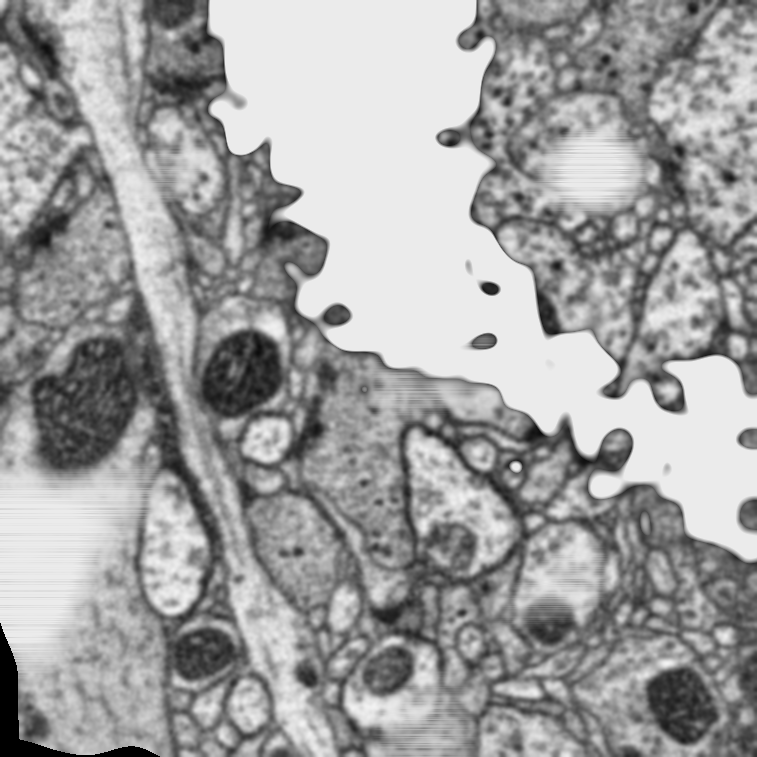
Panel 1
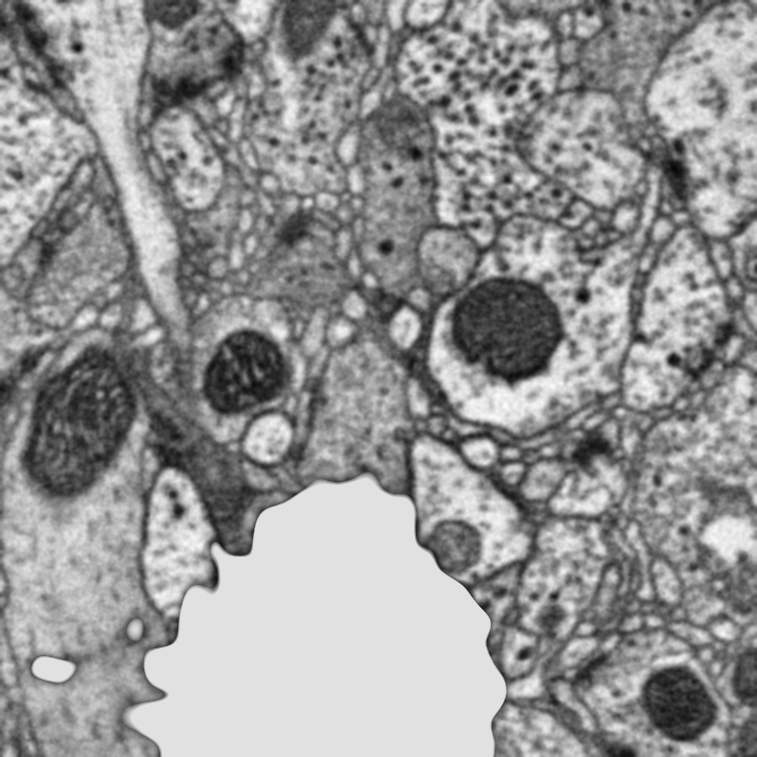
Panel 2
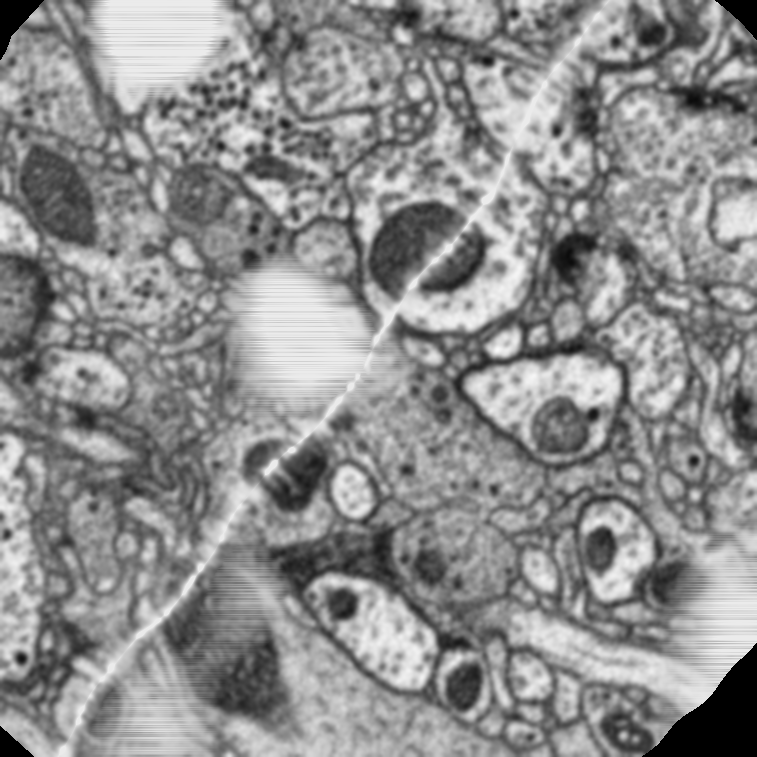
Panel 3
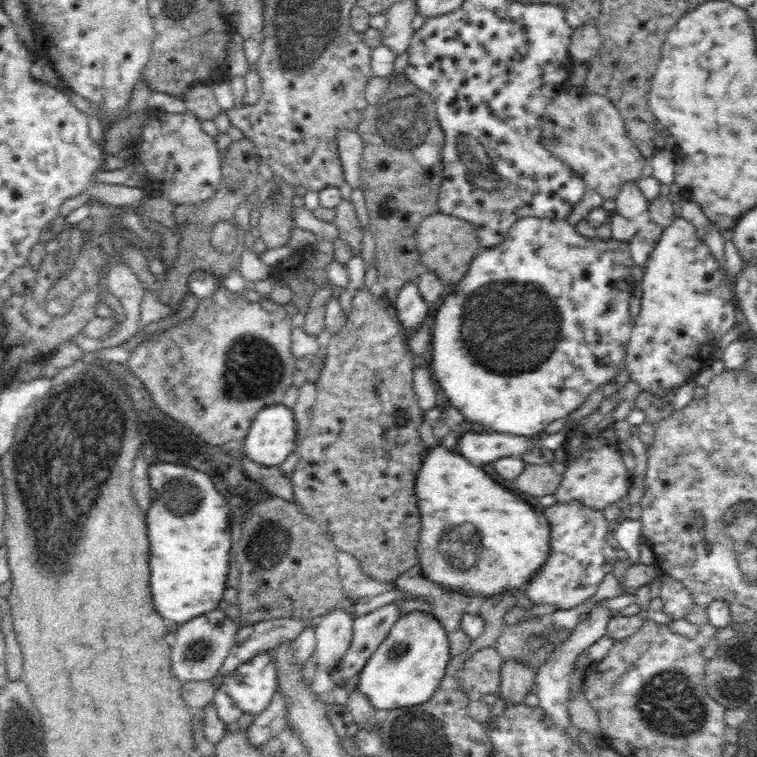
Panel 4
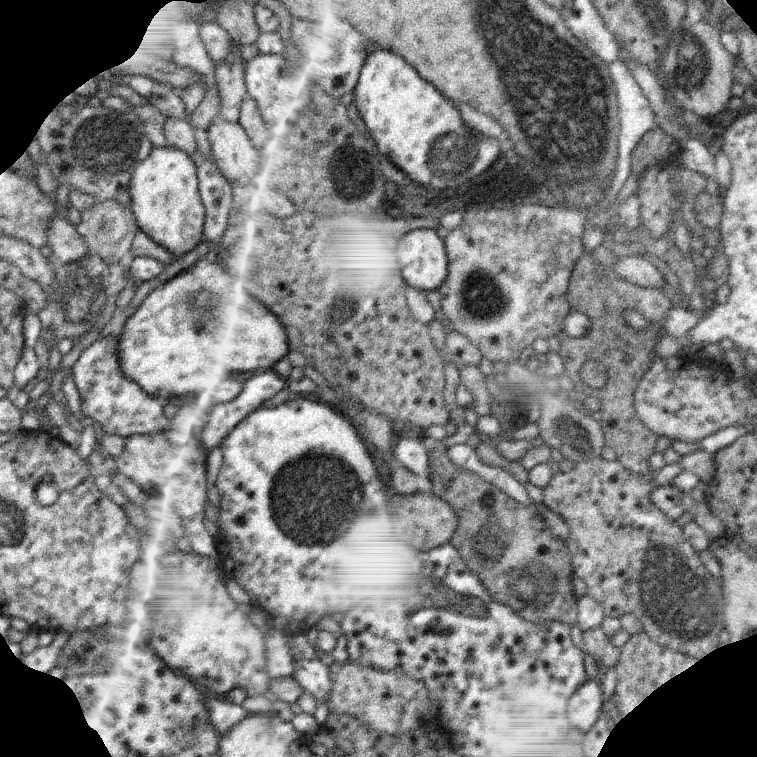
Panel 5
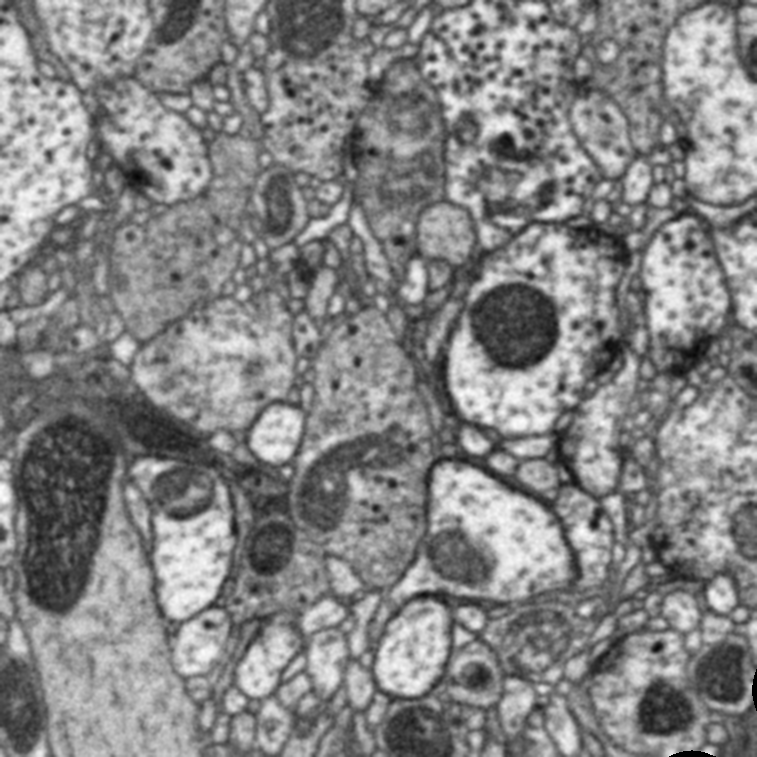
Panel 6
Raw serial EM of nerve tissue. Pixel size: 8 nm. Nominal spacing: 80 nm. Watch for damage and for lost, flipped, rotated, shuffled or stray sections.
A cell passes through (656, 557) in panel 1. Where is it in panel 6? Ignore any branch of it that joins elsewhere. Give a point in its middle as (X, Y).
(680, 609)

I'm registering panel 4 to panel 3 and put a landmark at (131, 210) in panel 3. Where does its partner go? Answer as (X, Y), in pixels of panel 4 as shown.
(345, 81)

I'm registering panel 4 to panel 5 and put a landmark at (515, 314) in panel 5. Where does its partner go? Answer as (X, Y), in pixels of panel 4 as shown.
(241, 332)

